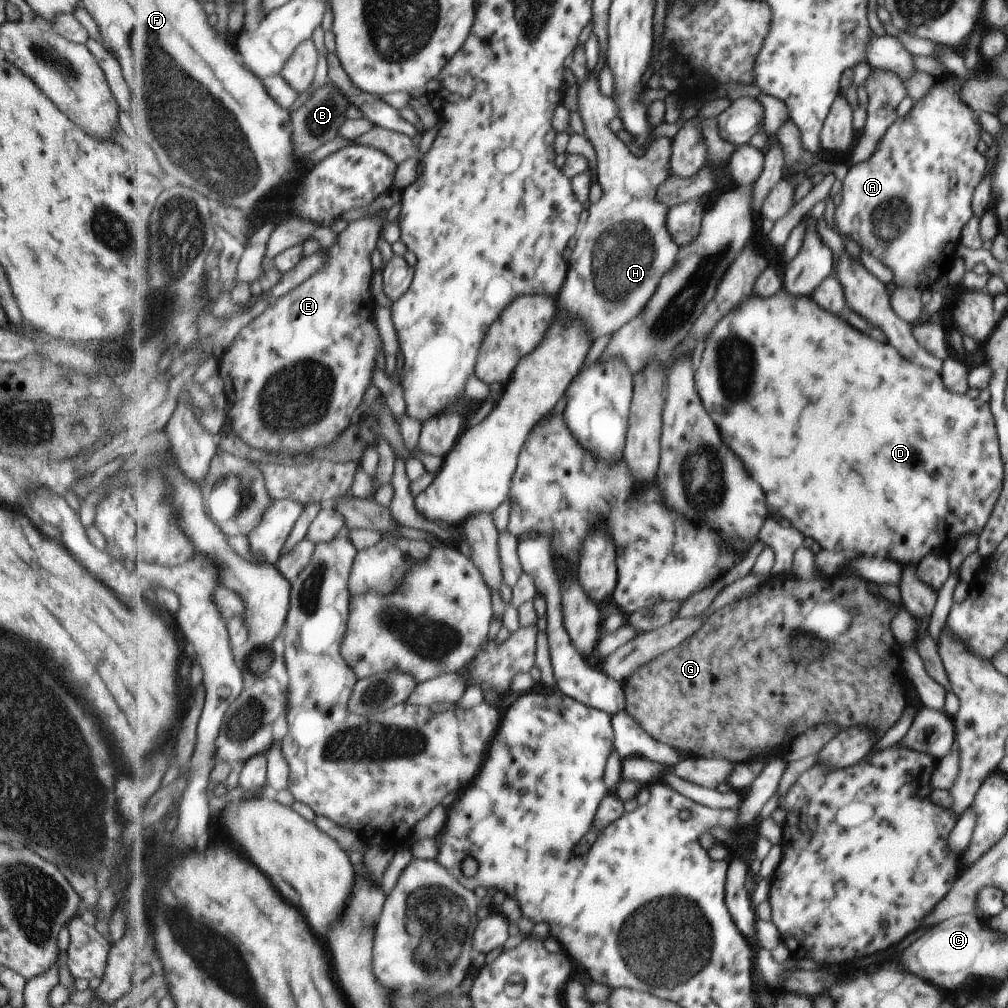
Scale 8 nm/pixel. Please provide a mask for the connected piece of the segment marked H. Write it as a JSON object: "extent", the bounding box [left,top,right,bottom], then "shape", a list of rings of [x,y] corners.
{"extent":[557,70,679,338],"shape":[[[587,70],[588,77],[578,86],[578,113],[585,128],[584,140],[589,148],[594,149],[594,160],[597,161],[597,180],[603,187],[603,198],[593,203],[584,215],[584,222],[578,231],[576,245],[569,260],[569,272],[564,288],[561,289],[557,304],[563,312],[571,314],[575,321],[585,325],[590,335],[601,338],[605,334],[613,336],[619,329],[623,329],[632,318],[637,318],[645,310],[645,304],[651,301],[657,284],[661,278],[675,266],[675,258],[679,254],[679,246],[673,242],[667,230],[667,212],[665,204],[659,204],[657,188],[664,184],[672,172],[673,139],[667,136],[656,138],[642,154],[637,154],[629,143],[617,136],[609,124],[618,116],[616,100],[605,96],[599,90],[599,80],[595,72]]]}

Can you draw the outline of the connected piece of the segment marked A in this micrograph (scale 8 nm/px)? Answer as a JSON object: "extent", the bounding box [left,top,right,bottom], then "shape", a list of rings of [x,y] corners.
{"extent":[833,72,985,289],"shape":[[[952,72],[945,73],[942,77],[932,76],[932,78],[935,78],[937,81],[928,90],[926,96],[918,101],[914,101],[913,106],[905,116],[901,116],[901,118],[897,117],[884,130],[881,138],[876,142],[873,154],[870,154],[864,161],[849,164],[847,174],[844,175],[844,179],[842,180],[841,202],[839,202],[839,206],[834,210],[833,215],[835,226],[841,234],[848,236],[859,247],[862,246],[875,257],[875,260],[879,260],[881,264],[891,269],[893,273],[892,283],[896,287],[920,286],[924,289],[929,288],[931,282],[935,282],[935,280],[939,280],[941,276],[947,274],[947,270],[949,270],[949,266],[951,266],[951,262],[955,258],[955,244],[959,240],[959,232],[961,232],[963,225],[971,216],[971,194],[973,194],[973,190],[975,190],[975,186],[981,180],[983,170],[985,170],[985,158],[981,156],[976,147],[977,140],[979,140],[978,116],[975,116],[973,109],[970,109],[969,105],[961,100],[959,78]]]}

